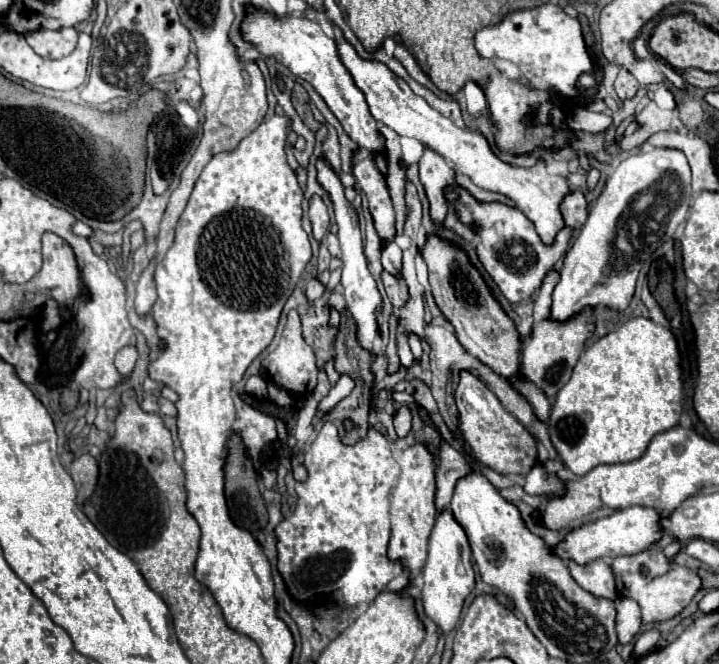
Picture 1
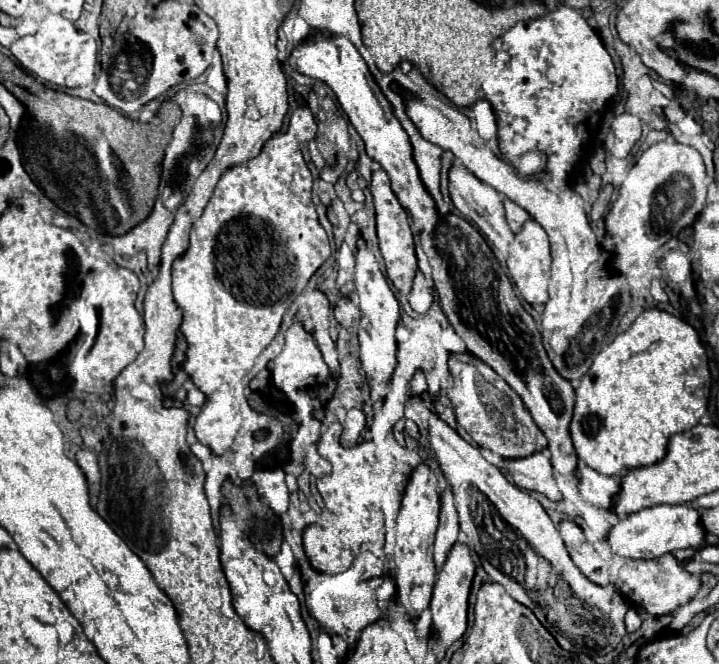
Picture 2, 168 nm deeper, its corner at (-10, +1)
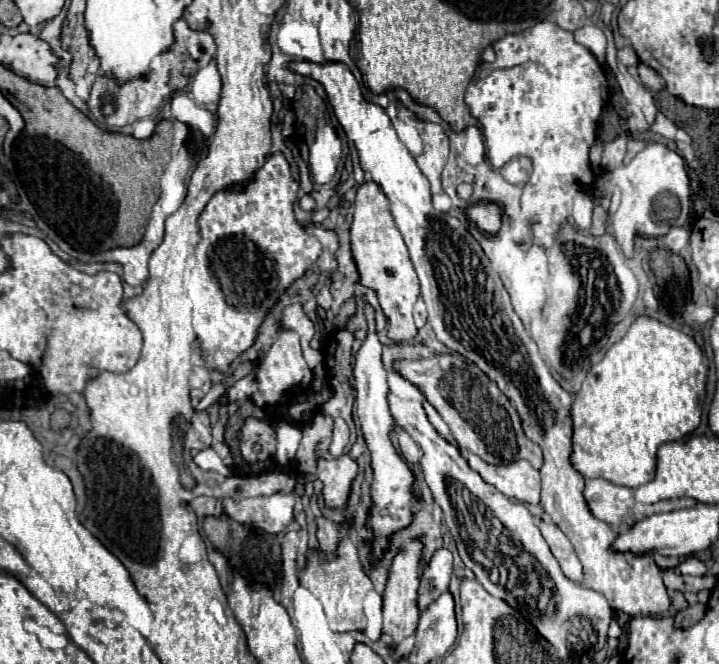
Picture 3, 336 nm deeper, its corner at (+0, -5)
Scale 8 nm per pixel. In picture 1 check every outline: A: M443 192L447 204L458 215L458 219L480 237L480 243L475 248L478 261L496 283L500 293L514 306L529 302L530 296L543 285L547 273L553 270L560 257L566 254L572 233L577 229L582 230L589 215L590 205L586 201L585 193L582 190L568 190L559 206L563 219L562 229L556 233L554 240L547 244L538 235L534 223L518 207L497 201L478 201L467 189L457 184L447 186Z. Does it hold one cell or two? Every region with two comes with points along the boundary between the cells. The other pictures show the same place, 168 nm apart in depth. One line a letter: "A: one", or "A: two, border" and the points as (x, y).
A: one

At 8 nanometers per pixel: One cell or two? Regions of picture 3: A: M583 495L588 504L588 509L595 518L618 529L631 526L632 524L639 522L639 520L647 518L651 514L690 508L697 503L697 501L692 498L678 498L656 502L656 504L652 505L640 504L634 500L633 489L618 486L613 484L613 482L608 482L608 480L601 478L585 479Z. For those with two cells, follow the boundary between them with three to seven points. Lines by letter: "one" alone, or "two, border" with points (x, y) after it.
A: one

